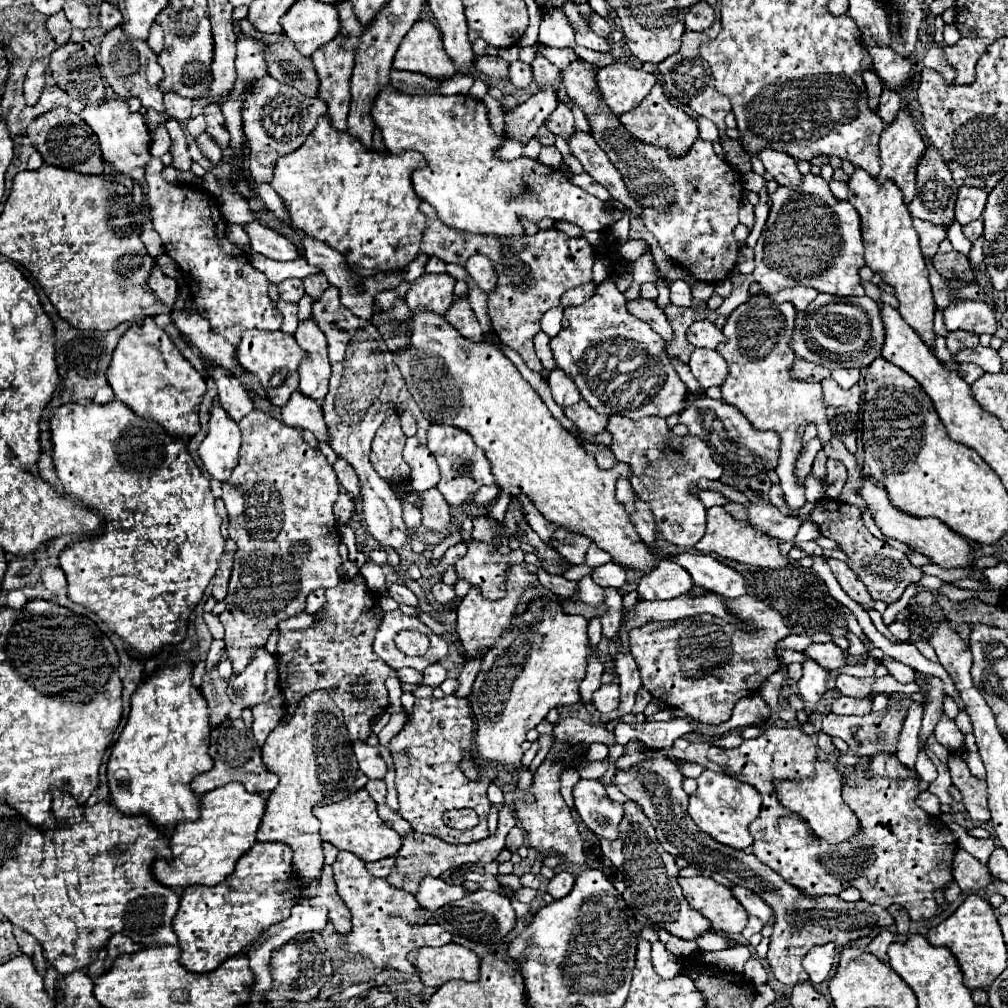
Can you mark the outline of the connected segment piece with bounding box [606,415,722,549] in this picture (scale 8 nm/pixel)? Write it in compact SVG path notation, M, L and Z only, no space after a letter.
M622 415L608 419L606 431L612 433L612 453L618 461L630 465L630 481L634 491L652 505L658 533L678 547L694 547L704 535L706 507L700 499L688 495L688 485L700 477L720 479L722 467L710 457L706 443L694 435L676 437L666 419L642 417L632 421Z

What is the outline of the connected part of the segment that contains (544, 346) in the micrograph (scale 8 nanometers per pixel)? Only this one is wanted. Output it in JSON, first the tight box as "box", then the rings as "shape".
{"box":[534,331,556,371],"shape":[[[538,331],[536,337],[534,337],[534,347],[536,347],[536,355],[540,359],[540,363],[544,365],[546,371],[552,371],[556,365],[554,365],[554,359],[552,359],[552,351],[550,351],[550,337],[544,333],[544,331]]]}

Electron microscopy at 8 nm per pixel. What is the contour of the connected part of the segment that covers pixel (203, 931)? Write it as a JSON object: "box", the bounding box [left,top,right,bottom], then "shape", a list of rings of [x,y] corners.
{"box":[172,843,300,973],"shape":[[[256,843],[246,855],[240,857],[232,875],[216,887],[186,887],[180,897],[180,909],[172,921],[180,947],[180,963],[192,973],[210,973],[228,957],[242,953],[250,947],[262,931],[280,923],[290,915],[290,909],[298,903],[300,883],[292,871],[292,849],[282,843]]]}

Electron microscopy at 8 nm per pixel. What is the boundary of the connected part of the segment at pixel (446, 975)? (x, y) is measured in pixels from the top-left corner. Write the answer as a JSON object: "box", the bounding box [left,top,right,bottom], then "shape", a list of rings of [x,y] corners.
{"box":[408,943,480,987],"shape":[[[456,943],[414,949],[408,953],[408,961],[418,969],[420,981],[426,987],[440,987],[452,979],[478,981],[480,977],[478,955]]]}

